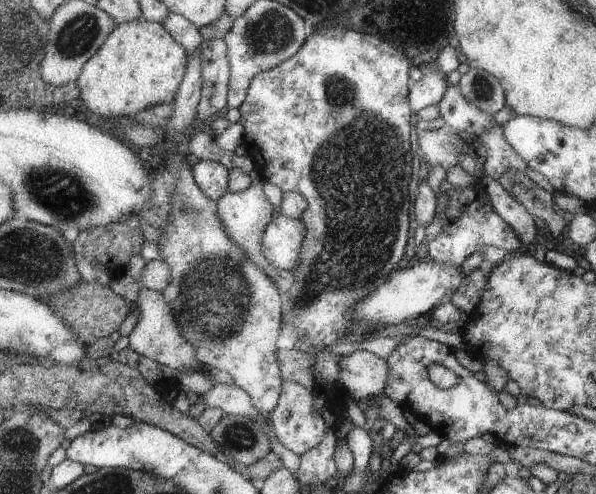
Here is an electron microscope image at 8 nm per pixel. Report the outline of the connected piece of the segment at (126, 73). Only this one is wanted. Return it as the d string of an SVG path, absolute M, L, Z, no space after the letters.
M134 20L130 24L118 24L98 54L90 59L81 77L77 80L81 90L81 101L87 108L104 118L116 120L120 116L133 117L137 112L158 104L172 103L184 82L189 67L189 56L165 25L156 21Z

